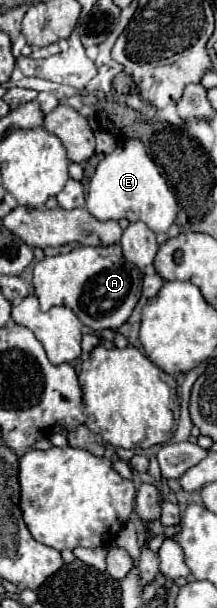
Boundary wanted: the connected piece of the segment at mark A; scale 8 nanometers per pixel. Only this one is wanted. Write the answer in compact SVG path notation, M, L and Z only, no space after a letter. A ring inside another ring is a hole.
M120 245L110 247L78 247L70 253L44 257L34 267L34 289L40 299L40 309L48 311L52 305L64 305L94 331L124 325L136 307L142 291L142 273L134 263L126 261Z

